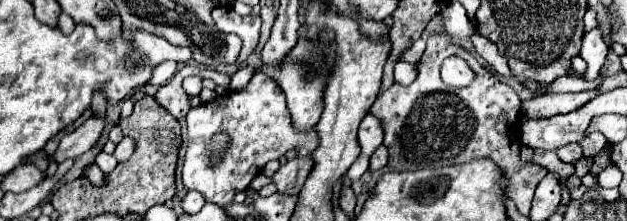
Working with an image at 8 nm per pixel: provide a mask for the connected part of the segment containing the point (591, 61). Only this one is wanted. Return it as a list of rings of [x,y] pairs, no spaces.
[[[593,29],[589,33],[585,33],[583,37],[583,49],[585,49],[585,63],[587,63],[587,71],[582,76],[577,75],[572,69],[569,70],[569,76],[577,76],[585,81],[593,81],[599,77],[599,69],[605,63],[605,57],[609,53],[609,45],[601,39],[601,29]]]

